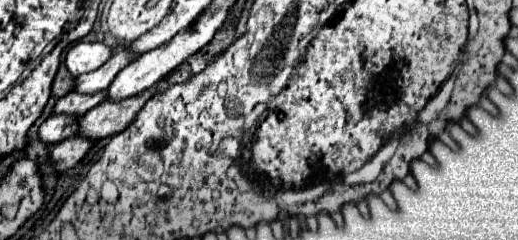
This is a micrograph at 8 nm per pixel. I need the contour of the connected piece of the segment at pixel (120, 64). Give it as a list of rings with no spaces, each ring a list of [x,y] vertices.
[[[121,51],[121,53],[115,53],[115,55],[113,55],[105,65],[101,65],[99,69],[75,77],[73,91],[75,91],[75,93],[81,93],[81,95],[93,95],[93,93],[97,93],[97,91],[107,89],[107,85],[115,79],[115,75],[119,73],[119,69],[123,69],[127,63],[131,63],[131,61],[127,61],[127,57],[123,57],[123,51]]]

